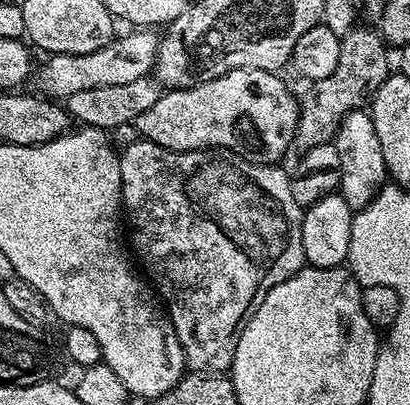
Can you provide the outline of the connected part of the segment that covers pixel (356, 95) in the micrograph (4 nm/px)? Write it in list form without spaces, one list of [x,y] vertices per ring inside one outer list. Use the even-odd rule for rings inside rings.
[[[356,25],[352,31],[346,33],[340,40],[338,66],[330,77],[322,77],[311,84],[312,87],[305,93],[304,99],[299,100],[300,126],[298,131],[299,142],[304,142],[305,148],[323,143],[333,142],[336,131],[345,115],[354,110],[363,108],[371,100],[372,95],[386,81],[390,74],[388,67],[389,48],[384,42],[379,30],[362,25]]]

